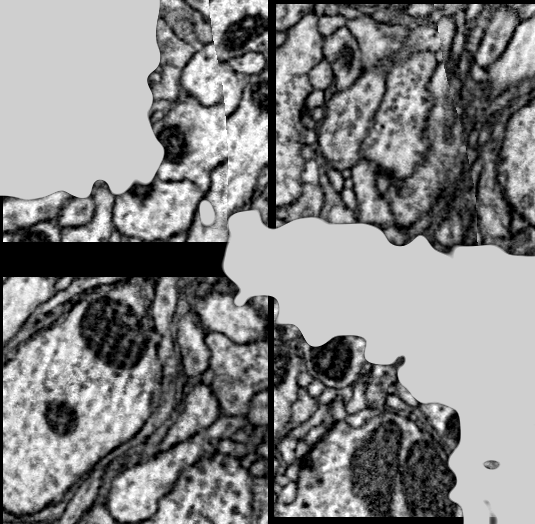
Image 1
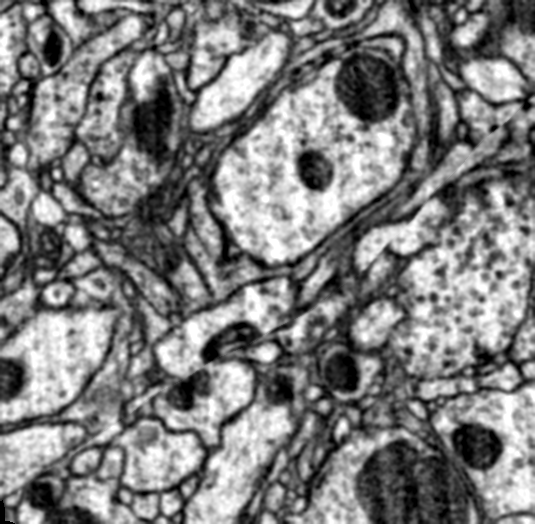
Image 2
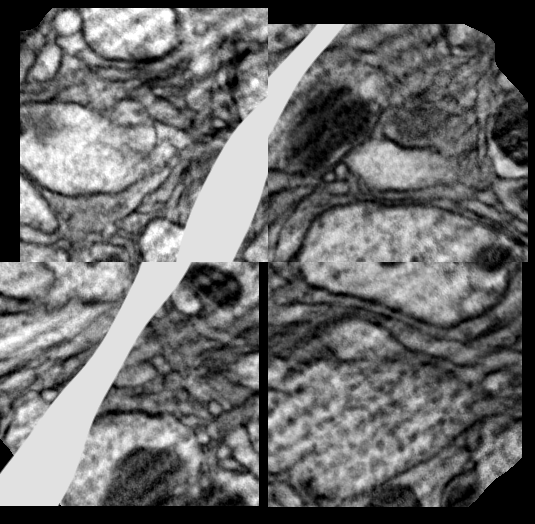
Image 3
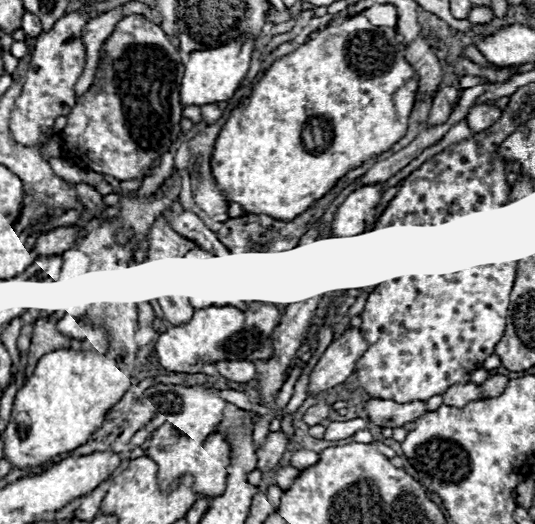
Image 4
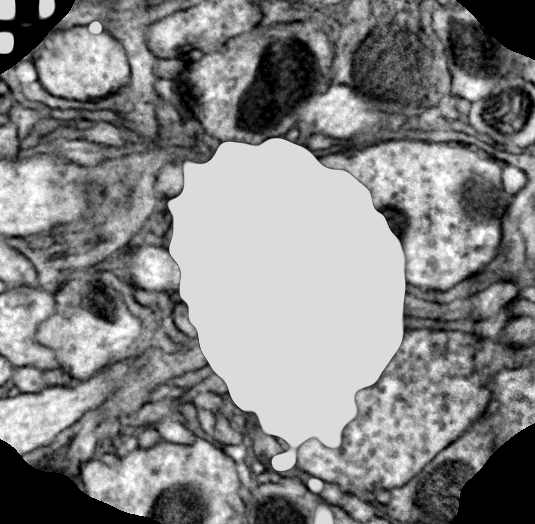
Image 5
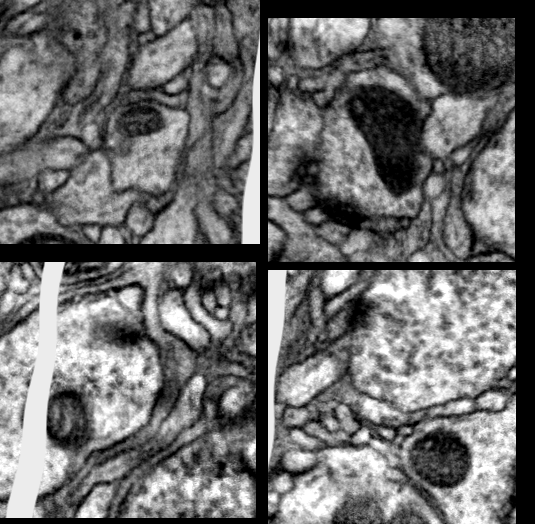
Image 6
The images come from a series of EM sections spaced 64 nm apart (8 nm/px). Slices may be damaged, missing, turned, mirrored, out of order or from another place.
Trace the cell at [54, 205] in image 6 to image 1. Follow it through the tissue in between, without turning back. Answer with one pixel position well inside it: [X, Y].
[146, 209]

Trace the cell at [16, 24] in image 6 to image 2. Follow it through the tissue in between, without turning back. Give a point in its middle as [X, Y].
[59, 294]

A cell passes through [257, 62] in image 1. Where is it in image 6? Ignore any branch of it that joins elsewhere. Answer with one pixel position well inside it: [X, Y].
[218, 72]

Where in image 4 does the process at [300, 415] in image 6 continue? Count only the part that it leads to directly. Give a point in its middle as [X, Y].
[321, 410]

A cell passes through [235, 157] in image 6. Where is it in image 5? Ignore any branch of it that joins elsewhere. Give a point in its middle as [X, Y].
[174, 394]

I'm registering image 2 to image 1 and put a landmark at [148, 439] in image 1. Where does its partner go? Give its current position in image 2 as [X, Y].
[401, 194]

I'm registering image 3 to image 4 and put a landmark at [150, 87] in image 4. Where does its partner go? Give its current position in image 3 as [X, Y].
[332, 125]

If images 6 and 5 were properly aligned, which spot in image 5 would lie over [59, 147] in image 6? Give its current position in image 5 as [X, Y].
[16, 264]

